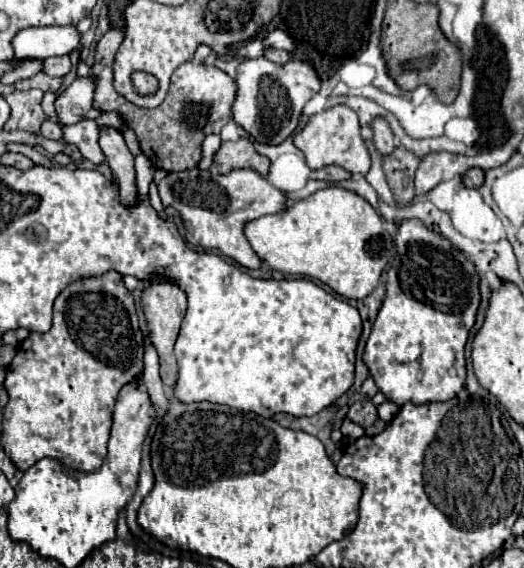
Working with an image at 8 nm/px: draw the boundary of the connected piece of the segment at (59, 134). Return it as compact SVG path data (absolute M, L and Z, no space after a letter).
M47 119L47 121L41 125L41 135L43 135L45 139L59 141L59 139L63 139L63 129L61 129L61 125L59 125L59 123L55 123L55 121Z

